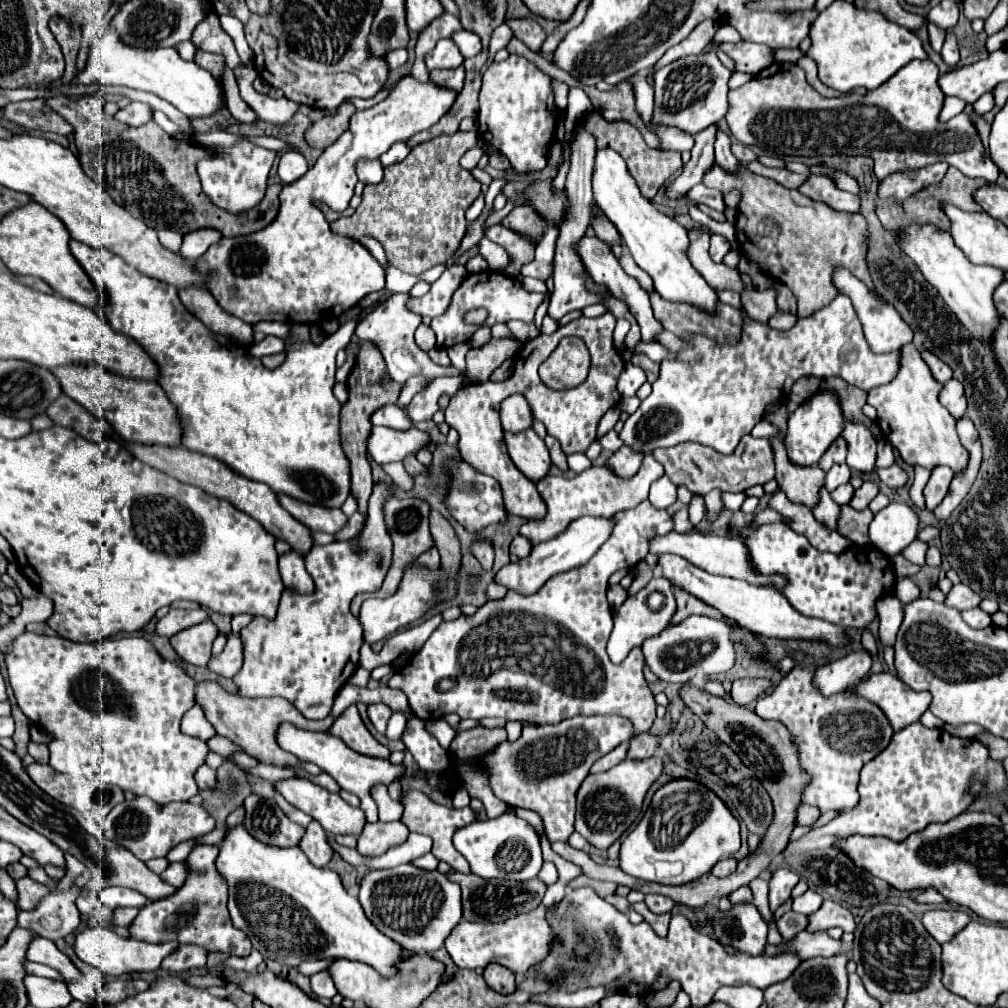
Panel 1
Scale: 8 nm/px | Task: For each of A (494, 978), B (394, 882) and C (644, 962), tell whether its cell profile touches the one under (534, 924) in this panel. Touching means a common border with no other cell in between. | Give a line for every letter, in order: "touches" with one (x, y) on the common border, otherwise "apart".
A: touches (502, 966)
B: touches (450, 933)
C: touches (553, 947)

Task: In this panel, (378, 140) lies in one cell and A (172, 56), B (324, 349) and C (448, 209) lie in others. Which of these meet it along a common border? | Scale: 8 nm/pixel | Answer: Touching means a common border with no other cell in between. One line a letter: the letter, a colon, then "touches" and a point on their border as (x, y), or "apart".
A: apart
B: touches (272, 320)
C: touches (341, 234)

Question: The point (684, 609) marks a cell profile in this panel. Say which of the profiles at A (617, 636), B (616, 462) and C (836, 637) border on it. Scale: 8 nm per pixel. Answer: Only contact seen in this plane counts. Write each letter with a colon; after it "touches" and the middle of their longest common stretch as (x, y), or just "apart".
A: touches (675, 605)
B: apart
C: touches (700, 600)

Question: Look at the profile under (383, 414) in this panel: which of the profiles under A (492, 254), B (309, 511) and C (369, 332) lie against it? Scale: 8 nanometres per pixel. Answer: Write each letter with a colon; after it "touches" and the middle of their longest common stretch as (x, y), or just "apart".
A: apart
B: apart
C: apart

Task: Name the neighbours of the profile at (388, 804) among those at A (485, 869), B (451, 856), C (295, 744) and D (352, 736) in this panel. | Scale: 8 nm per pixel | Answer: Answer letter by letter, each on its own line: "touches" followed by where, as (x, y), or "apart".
A: apart
B: touches (403, 809)
C: touches (374, 799)
D: apart

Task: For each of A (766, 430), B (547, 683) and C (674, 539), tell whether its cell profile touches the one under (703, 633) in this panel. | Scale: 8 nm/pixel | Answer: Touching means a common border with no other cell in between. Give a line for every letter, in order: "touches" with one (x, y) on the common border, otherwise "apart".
A: apart
B: touches (643, 655)
C: apart

